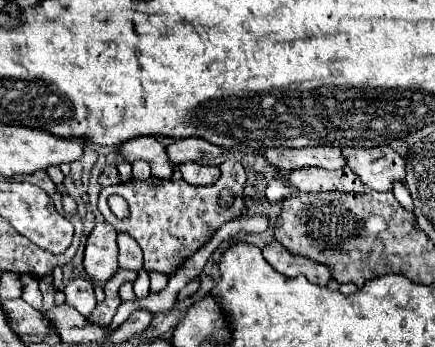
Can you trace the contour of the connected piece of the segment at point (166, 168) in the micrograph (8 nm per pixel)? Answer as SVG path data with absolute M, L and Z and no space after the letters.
M141 137L141 139L131 139L129 143L121 145L121 153L125 161L133 163L137 159L145 159L151 165L151 173L159 179L171 179L175 167L169 163L165 145L159 143L155 137Z

